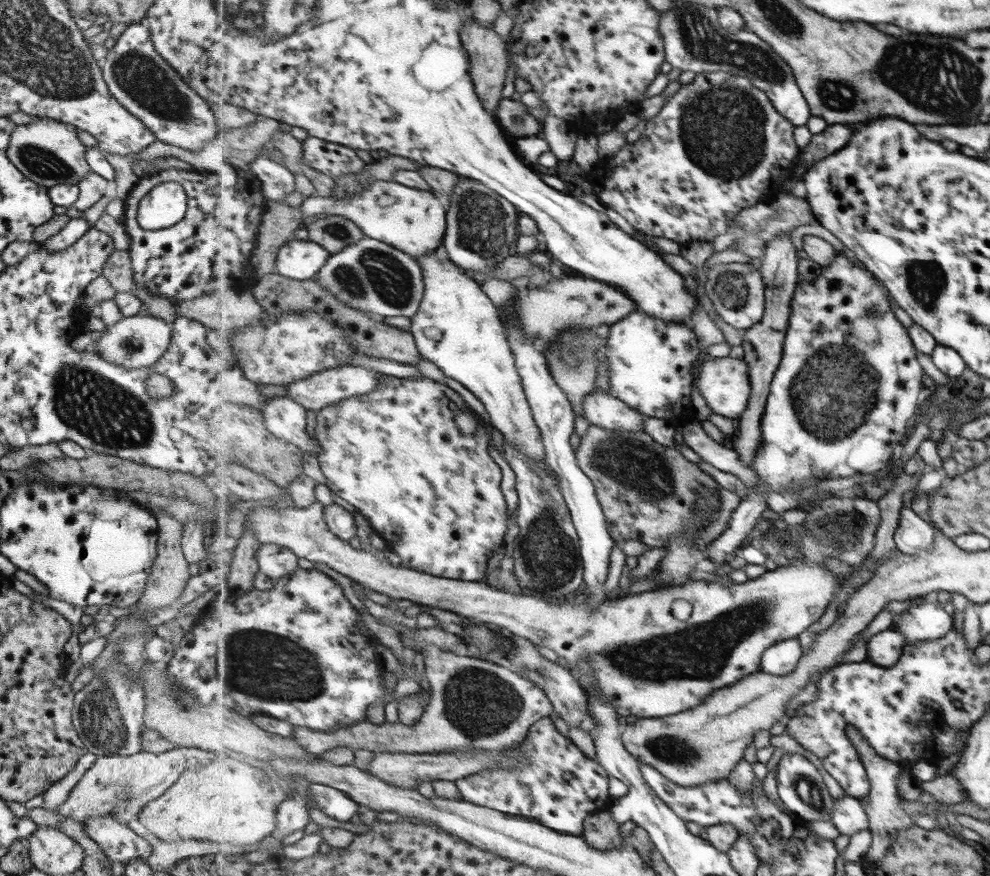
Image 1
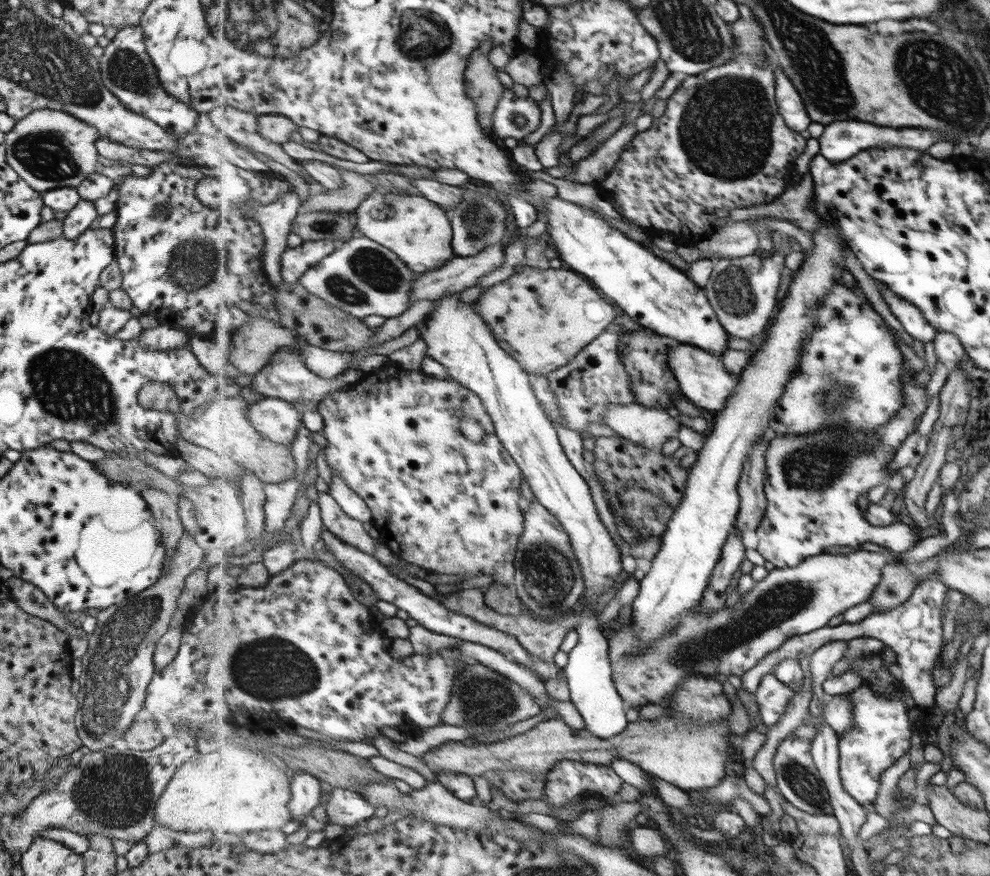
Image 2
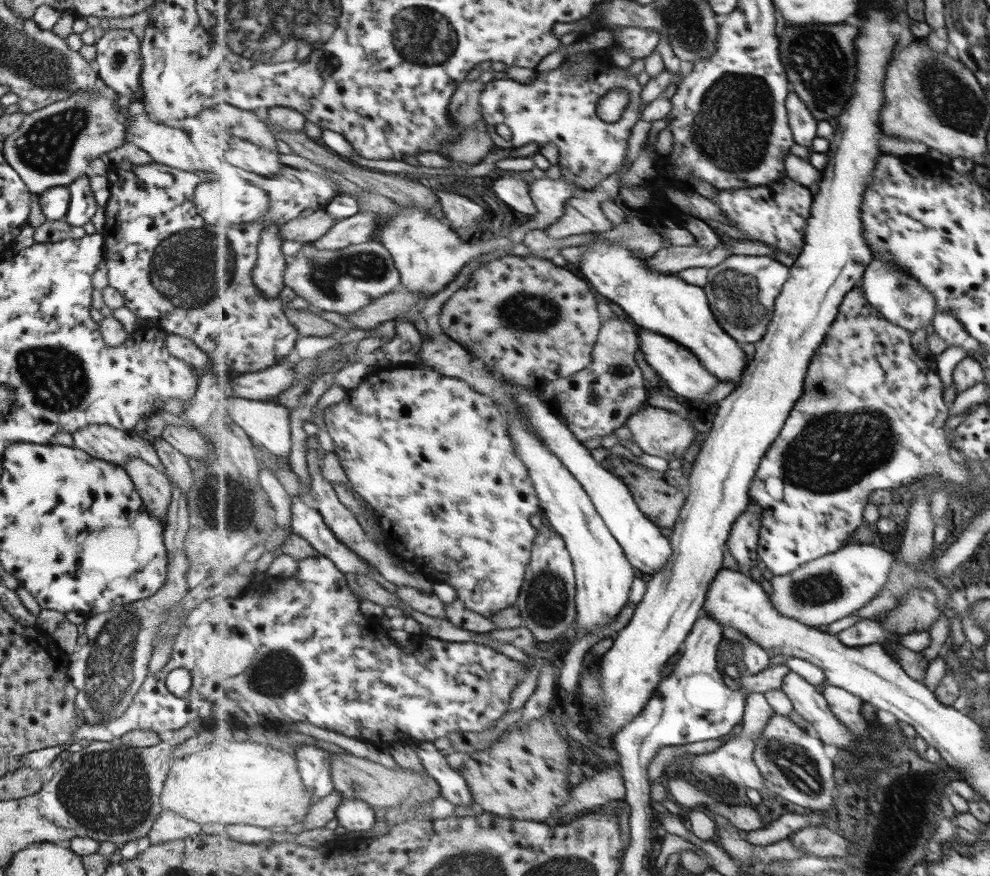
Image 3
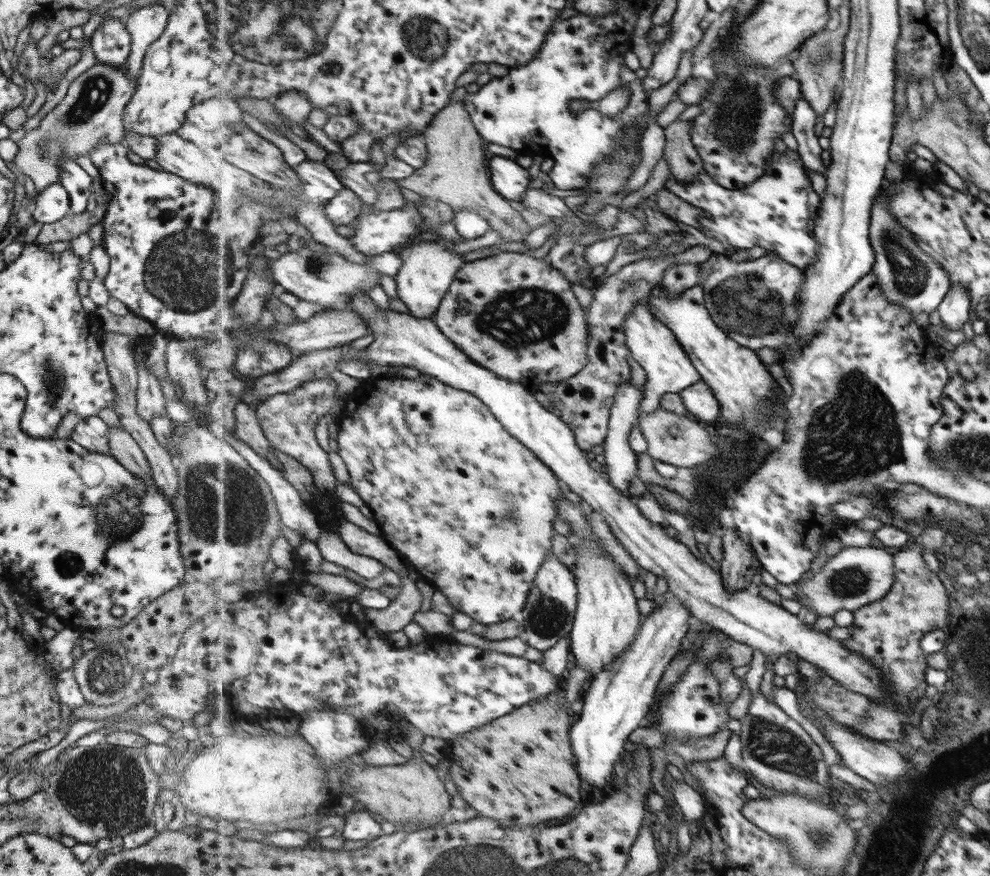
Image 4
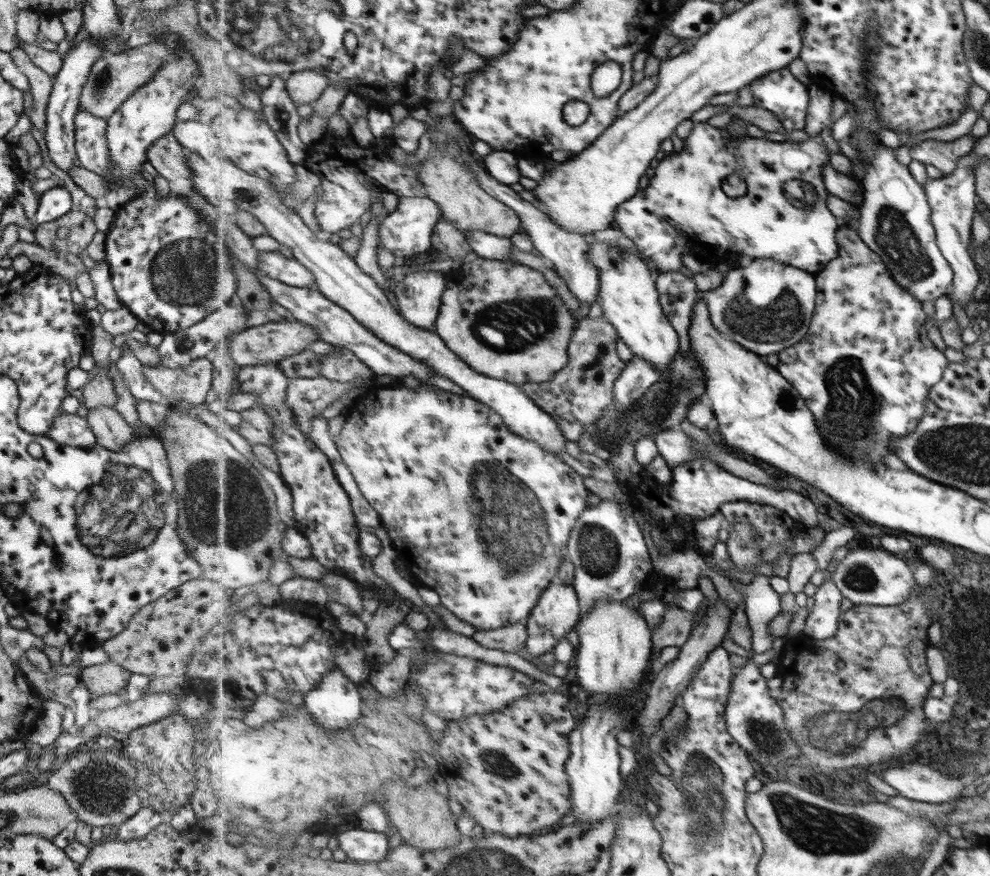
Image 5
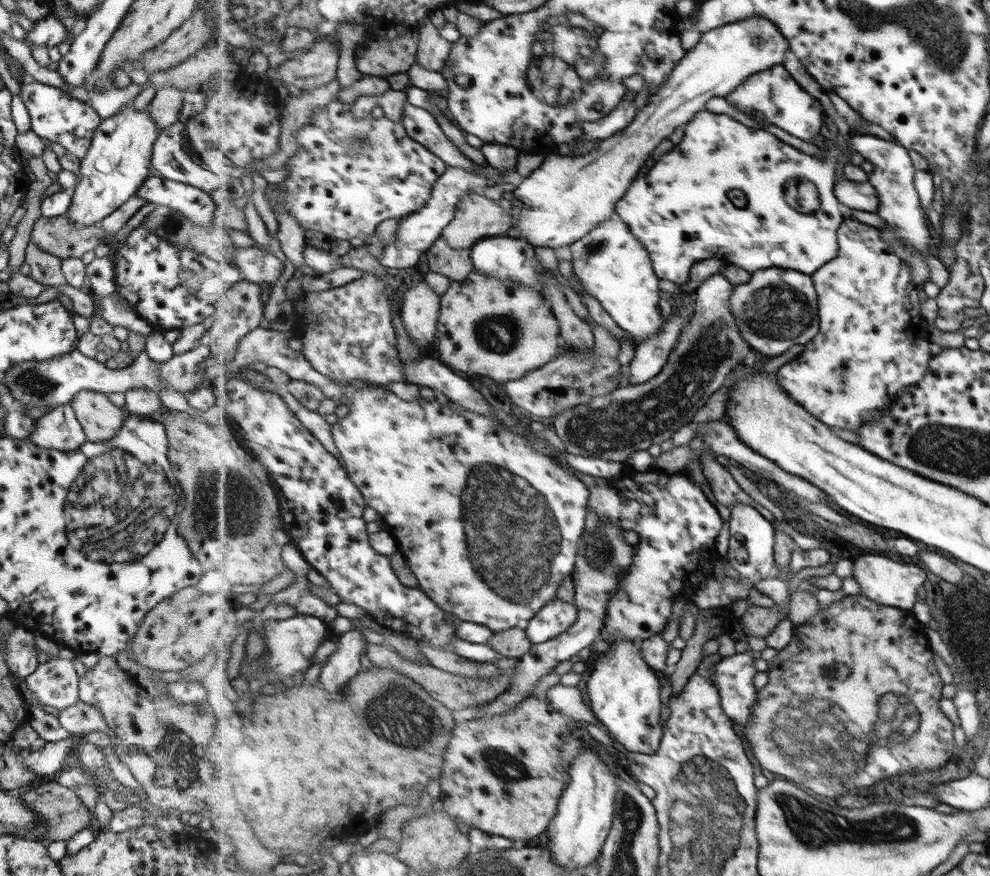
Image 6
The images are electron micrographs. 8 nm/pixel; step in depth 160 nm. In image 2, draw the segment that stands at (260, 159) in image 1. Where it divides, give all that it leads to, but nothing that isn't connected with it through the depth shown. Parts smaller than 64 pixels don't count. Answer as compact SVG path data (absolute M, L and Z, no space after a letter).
M294 188L281 195L277 202L271 203L265 216L261 216L262 234L266 240L263 260L264 271L271 284L279 284L283 279L281 274L281 257L288 249L287 236L291 234L292 223L300 212L301 198Z

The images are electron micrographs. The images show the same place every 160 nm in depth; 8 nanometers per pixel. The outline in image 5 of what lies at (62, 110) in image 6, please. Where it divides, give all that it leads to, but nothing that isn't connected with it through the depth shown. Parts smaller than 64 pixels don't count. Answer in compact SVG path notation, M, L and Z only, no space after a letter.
M77 109L73 117L74 151L79 167L99 176L108 175L112 164L106 154L104 132L106 120Z

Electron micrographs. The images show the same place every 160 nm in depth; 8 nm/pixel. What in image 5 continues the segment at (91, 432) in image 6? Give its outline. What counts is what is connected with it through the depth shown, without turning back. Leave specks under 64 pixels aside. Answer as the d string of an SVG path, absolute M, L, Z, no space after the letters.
M101 405L90 408L84 419L94 434L95 442L113 452L119 451L133 438L133 429L113 407Z

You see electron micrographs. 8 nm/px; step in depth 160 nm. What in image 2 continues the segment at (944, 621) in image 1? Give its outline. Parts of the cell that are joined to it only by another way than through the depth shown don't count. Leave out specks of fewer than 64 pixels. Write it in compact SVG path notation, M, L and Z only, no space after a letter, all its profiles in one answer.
M937 573L928 574L908 596L906 602L892 608L890 611L880 613L873 612L861 621L855 623L841 623L834 627L821 628L804 635L795 635L787 643L783 643L776 651L765 655L756 668L750 670L743 679L744 691L755 695L762 684L763 678L768 673L773 673L775 667L786 658L803 658L810 656L821 646L825 646L831 640L853 640L861 636L870 636L879 639L896 653L894 670L898 673L901 686L911 695L915 705L921 708L934 706L935 686L931 682L931 669L933 669L942 649L941 642L941 614L943 598L946 596L946 586L941 582Z

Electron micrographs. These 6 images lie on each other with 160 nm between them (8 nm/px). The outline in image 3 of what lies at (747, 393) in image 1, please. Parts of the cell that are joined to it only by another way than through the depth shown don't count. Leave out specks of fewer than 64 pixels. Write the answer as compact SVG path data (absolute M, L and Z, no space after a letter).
M640 330L638 334L640 352L644 360L657 372L661 383L673 392L687 399L697 398L707 402L708 394L721 382L718 376L709 372L701 359L685 345L651 330Z

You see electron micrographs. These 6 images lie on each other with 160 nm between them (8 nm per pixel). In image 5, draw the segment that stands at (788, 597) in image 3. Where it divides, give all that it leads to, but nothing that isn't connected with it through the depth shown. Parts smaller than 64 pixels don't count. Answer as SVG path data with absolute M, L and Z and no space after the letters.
M860 547L850 552L838 563L832 576L834 583L842 590L843 596L854 605L866 604L881 606L894 606L906 601L913 591L913 574L901 562L895 558L895 554L889 554L882 548L875 549Z

